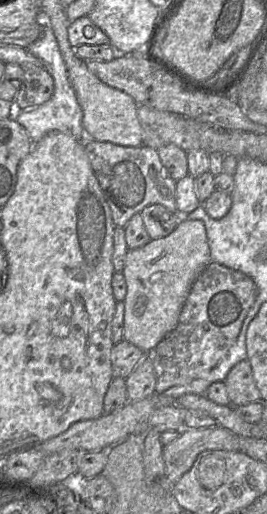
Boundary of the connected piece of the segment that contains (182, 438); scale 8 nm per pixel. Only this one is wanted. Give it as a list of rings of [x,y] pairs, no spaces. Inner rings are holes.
[[[221,426],[182,429],[176,440],[162,447],[167,481],[175,485],[203,451],[239,451],[239,441],[239,436]]]

